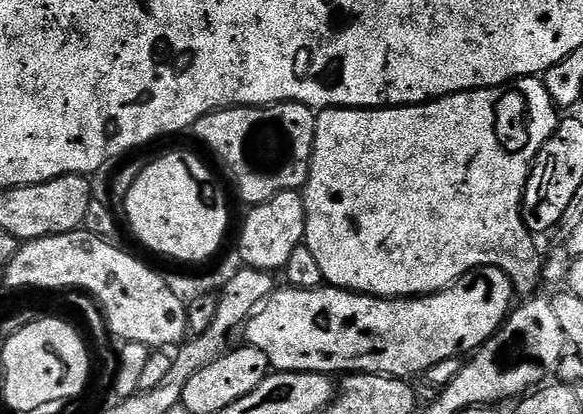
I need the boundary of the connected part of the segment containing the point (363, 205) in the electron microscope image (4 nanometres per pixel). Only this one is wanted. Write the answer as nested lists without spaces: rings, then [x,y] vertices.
[[[539,76],[520,78],[514,84],[505,86],[447,94],[444,98],[420,102],[418,106],[320,109],[315,119],[315,147],[311,157],[311,171],[302,196],[307,213],[305,244],[317,259],[324,283],[337,286],[340,290],[372,294],[374,298],[418,298],[424,294],[438,294],[471,270],[480,270],[483,266],[507,271],[513,284],[519,282],[519,271],[526,269],[531,272],[534,268],[536,271],[540,261],[539,250],[535,247],[536,235],[530,234],[523,223],[523,190],[527,187],[527,178],[531,175],[531,165],[534,164],[535,157],[553,136],[560,121],[560,111],[553,104],[543,79]]]

